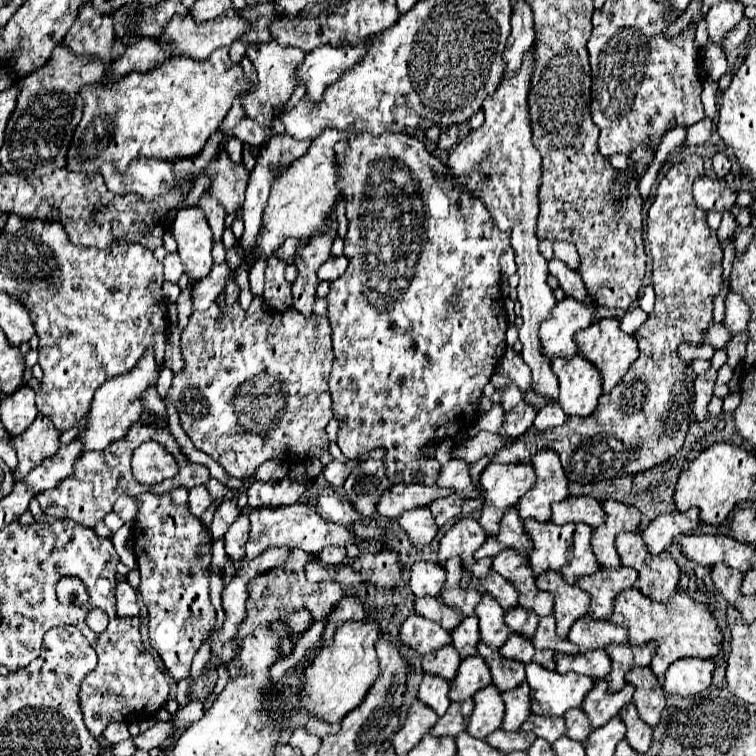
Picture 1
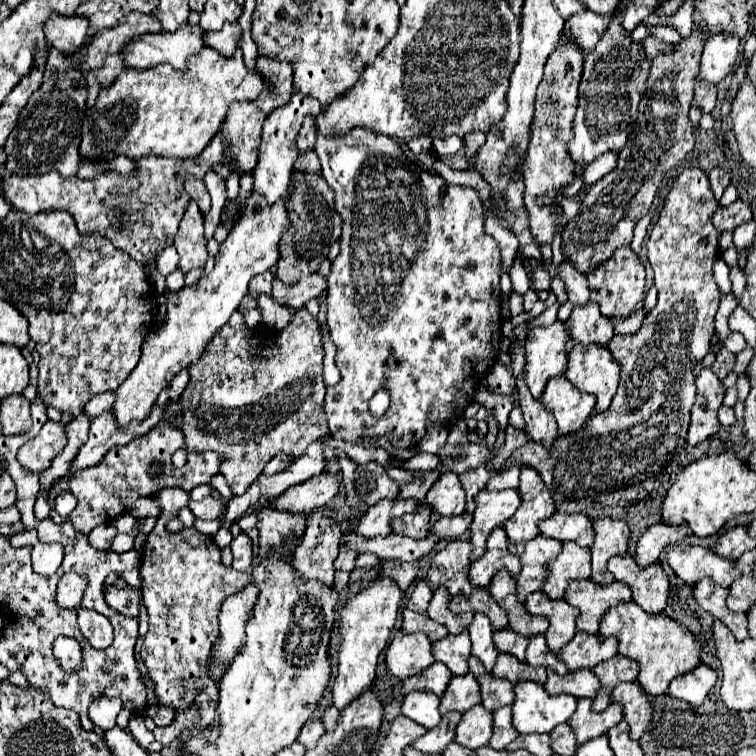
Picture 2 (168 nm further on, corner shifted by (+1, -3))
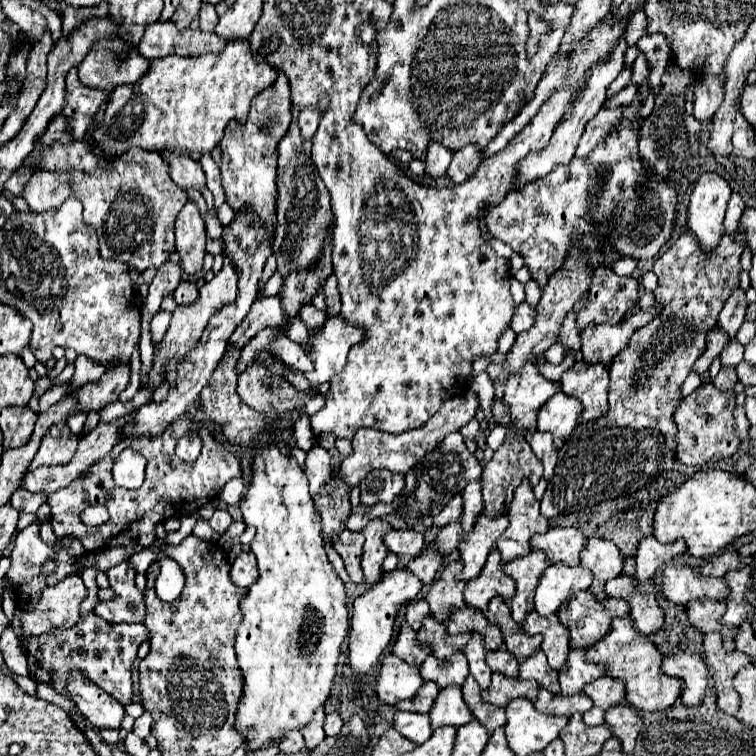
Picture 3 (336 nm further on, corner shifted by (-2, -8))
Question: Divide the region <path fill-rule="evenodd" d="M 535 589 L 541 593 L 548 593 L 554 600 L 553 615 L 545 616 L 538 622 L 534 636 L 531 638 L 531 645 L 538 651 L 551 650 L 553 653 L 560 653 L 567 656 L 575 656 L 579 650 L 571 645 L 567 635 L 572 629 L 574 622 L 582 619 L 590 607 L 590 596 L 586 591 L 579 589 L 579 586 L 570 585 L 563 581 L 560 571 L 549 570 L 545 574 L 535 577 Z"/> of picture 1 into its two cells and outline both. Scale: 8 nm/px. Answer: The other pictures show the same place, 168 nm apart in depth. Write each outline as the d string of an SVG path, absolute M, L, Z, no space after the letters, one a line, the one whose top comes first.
M549 570L545 574L535 577L535 589L541 593L548 593L554 600L553 618L558 636L562 639L567 639L567 635L572 629L574 622L582 619L590 607L590 596L586 591L579 589L579 586L570 585L563 581L560 571Z
M553 615L539 620L534 636L531 638L531 645L534 645L534 649L538 651L551 650L553 653L567 656L575 656L579 653L575 645L571 645L570 640L558 636Z

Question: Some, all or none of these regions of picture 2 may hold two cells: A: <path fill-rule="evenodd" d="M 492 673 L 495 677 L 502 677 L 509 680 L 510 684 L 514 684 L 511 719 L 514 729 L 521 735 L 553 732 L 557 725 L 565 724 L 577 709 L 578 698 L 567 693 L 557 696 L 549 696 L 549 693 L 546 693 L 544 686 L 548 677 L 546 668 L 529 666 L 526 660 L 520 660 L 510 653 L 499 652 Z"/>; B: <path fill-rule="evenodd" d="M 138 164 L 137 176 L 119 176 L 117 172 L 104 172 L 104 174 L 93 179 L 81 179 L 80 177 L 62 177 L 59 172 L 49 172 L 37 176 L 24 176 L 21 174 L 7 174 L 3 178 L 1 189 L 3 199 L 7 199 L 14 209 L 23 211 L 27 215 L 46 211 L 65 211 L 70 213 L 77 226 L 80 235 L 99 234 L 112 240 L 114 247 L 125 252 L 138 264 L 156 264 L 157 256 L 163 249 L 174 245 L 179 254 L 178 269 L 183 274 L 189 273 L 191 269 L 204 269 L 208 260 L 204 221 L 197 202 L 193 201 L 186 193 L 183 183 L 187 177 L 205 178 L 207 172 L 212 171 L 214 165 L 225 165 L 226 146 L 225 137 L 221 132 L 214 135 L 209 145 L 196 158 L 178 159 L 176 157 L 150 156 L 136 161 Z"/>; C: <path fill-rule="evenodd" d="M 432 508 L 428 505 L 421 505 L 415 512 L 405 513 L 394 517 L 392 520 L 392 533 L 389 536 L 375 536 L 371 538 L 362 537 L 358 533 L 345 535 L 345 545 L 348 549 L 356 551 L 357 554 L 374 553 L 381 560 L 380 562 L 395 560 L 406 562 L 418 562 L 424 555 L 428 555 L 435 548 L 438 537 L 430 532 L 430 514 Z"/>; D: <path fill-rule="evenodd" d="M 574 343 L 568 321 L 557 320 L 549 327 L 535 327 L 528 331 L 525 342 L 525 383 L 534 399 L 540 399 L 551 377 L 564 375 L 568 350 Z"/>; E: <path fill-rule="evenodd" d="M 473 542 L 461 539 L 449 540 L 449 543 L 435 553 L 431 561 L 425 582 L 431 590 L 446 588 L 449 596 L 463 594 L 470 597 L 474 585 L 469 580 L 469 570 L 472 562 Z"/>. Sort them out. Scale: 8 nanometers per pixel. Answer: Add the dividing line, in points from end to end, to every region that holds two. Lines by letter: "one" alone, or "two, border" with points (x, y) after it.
A: two, border (514, 684), (524, 679), (543, 684)
B: two, border (192, 200), (180, 218), (173, 238), (174, 244)
C: two, border (392, 532), (413, 538), (424, 538), (430, 532)
D: one
E: one

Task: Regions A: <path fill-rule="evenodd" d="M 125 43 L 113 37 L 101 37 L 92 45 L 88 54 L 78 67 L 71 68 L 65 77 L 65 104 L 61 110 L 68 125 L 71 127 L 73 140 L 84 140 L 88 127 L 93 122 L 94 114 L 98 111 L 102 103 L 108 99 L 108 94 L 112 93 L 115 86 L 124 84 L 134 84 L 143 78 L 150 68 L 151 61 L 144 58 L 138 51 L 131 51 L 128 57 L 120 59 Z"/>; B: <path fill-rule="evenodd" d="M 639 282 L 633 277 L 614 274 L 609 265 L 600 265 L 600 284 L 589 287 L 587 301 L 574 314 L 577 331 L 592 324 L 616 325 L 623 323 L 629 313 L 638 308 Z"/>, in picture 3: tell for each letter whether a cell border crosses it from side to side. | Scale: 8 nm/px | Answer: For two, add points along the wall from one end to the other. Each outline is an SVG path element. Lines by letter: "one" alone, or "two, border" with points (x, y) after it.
A: two, border (77, 67), (77, 77), (81, 83), (88, 87), (99, 88), (107, 94)
B: one

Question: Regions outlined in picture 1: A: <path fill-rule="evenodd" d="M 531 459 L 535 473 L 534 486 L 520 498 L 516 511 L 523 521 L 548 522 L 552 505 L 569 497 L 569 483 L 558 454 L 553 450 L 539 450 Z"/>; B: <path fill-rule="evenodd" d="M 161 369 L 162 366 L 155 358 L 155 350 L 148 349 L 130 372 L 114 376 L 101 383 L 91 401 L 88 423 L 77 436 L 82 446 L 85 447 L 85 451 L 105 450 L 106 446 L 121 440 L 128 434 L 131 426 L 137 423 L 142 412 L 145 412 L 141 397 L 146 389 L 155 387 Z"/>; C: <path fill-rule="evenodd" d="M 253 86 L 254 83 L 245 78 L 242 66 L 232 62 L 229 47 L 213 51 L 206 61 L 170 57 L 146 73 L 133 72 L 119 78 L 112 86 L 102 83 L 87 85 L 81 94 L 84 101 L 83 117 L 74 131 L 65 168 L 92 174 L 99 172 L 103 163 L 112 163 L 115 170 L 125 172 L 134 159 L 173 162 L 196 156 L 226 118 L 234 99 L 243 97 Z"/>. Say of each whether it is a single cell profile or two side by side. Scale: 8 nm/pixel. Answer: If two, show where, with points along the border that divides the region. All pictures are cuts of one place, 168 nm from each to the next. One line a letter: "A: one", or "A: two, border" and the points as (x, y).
A: one
B: one
C: one

